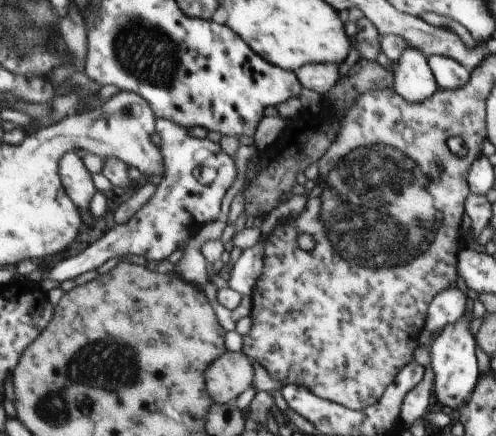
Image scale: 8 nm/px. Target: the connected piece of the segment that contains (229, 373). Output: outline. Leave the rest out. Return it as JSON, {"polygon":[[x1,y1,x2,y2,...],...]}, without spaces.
{"polygon":[[242,351,223,353,206,369,204,379,211,399,226,404,252,387,252,359]]}

